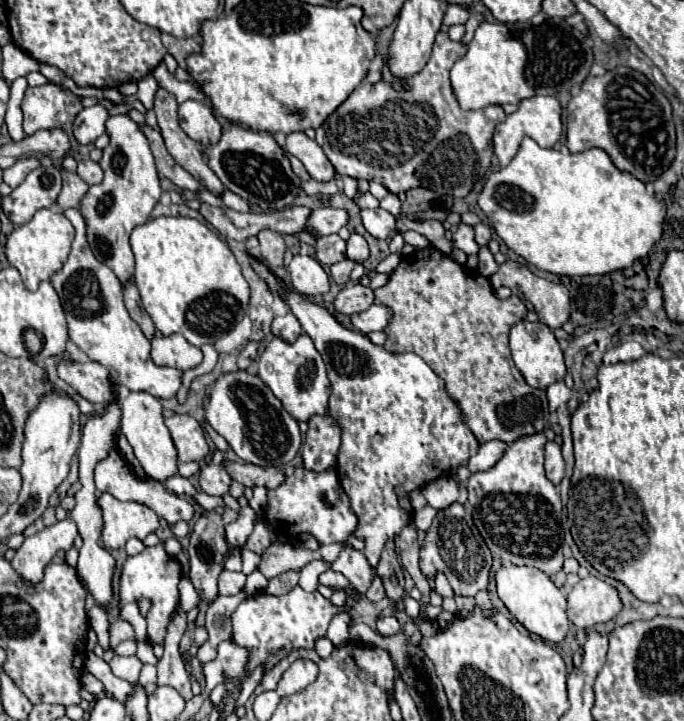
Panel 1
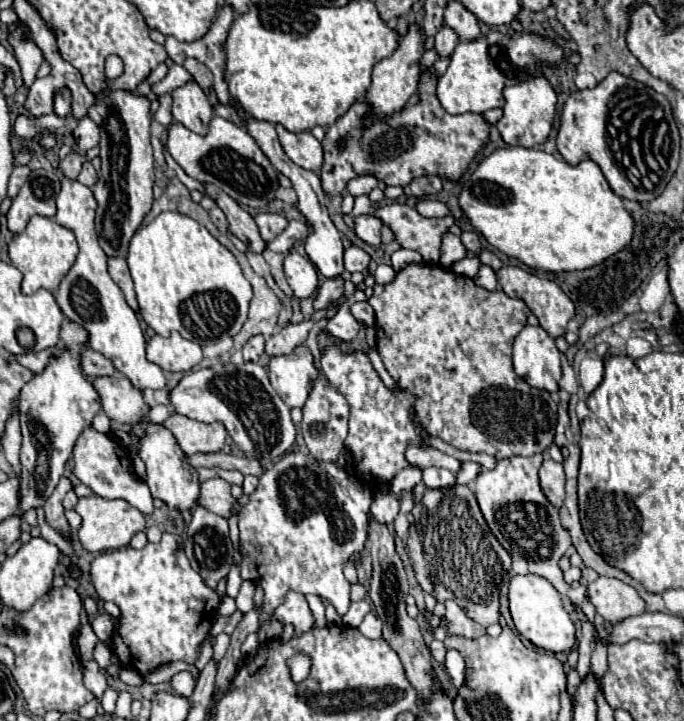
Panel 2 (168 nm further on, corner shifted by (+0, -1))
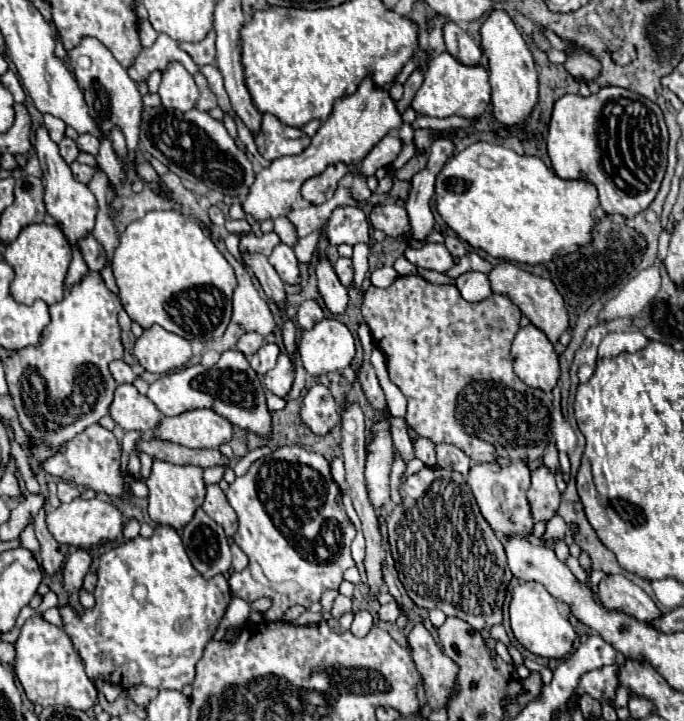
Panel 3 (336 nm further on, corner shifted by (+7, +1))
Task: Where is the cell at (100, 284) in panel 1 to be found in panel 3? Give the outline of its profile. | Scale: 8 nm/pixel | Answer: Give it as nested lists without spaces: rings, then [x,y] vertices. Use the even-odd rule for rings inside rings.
[[[40,128],[36,132],[36,154],[38,154],[38,160],[42,164],[42,172],[44,172],[44,186],[46,186],[46,192],[44,192],[44,204],[46,204],[46,210],[48,214],[56,220],[56,224],[60,224],[70,248],[72,248],[72,262],[70,262],[70,270],[68,270],[68,276],[66,276],[66,290],[70,290],[78,280],[82,280],[82,276],[86,276],[90,270],[88,270],[88,264],[82,256],[82,250],[80,250],[80,242],[92,232],[94,228],[94,220],[96,220],[96,212],[98,212],[98,204],[96,204],[96,198],[94,194],[88,190],[86,184],[82,182],[76,182],[72,178],[72,172],[70,172],[70,166],[62,160],[62,156],[58,154],[58,146],[50,140],[46,128]]]

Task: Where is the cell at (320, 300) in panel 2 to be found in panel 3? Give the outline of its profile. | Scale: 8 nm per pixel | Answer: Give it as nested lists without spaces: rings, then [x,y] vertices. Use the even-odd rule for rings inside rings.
[[[316,300],[302,302],[300,308],[298,308],[298,314],[296,314],[296,322],[304,330],[310,330],[322,318],[324,318],[324,312],[322,312],[322,308],[320,308],[320,304]]]

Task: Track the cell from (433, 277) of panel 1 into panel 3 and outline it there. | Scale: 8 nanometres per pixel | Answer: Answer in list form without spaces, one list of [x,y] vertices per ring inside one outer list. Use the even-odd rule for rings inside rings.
[[[418,274],[398,276],[388,288],[370,286],[364,294],[362,316],[370,326],[374,344],[386,356],[390,380],[408,400],[406,422],[418,436],[460,448],[474,462],[494,462],[496,456],[510,460],[542,458],[550,436],[550,406],[546,392],[520,382],[512,370],[510,344],[520,328],[520,308],[502,294],[480,302],[462,300],[454,284],[432,284]]]

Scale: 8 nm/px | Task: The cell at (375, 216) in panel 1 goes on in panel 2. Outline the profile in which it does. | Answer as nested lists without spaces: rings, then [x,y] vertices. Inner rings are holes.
[[[355,216],[355,234],[371,244],[371,246],[379,246],[381,244],[381,226],[383,222],[379,218],[373,216]]]

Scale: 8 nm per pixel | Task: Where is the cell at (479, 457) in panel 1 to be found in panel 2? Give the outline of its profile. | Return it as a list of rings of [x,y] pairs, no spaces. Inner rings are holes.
[[[461,462],[461,468],[455,472],[455,478],[457,478],[457,482],[459,484],[471,484],[475,478],[477,478],[477,474],[481,472],[481,464],[477,464],[477,462]]]

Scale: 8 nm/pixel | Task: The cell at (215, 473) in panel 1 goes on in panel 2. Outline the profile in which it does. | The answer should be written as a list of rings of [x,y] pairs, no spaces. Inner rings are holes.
[[[211,478],[201,484],[199,504],[205,506],[207,510],[211,510],[223,518],[231,518],[233,502],[235,502],[235,498],[231,496],[231,486],[225,480]]]

